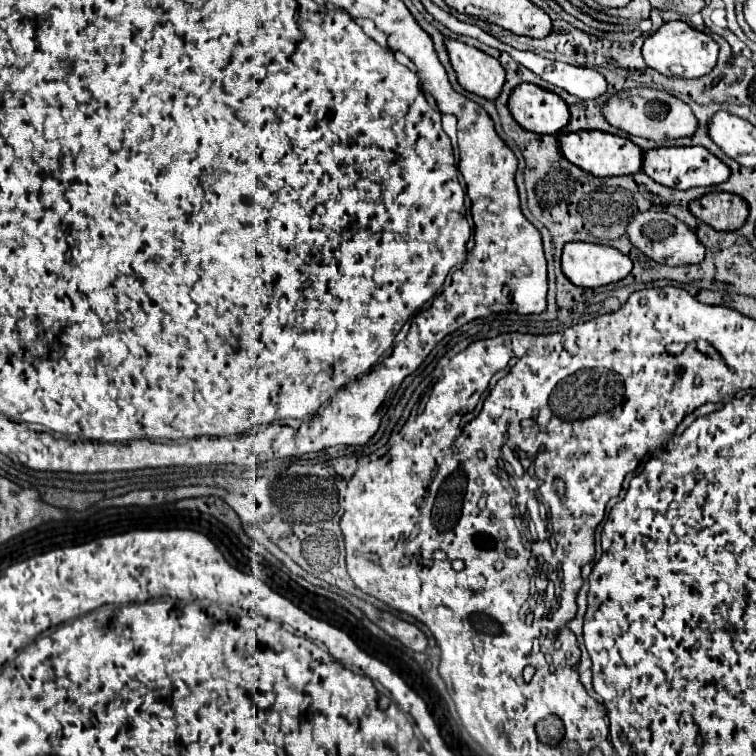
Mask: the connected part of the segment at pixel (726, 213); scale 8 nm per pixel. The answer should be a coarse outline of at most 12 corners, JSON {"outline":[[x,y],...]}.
{"outline":[[728,192],[704,194],[690,212],[722,232],[748,220],[744,198]]}

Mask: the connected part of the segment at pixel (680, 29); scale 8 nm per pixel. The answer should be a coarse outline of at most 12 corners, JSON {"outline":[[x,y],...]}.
{"outline":[[686,22],[662,24],[642,46],[666,76],[700,78],[718,44]]}

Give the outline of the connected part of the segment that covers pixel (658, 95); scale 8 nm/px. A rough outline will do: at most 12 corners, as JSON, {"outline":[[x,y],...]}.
{"outline":[[654,88],[608,98],[602,114],[630,136],[694,136],[686,102]]}

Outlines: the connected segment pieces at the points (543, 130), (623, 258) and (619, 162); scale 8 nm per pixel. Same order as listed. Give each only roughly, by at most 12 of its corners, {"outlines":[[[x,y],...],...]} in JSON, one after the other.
{"outlines":[[[536,84],[516,86],[508,108],[522,128],[558,134],[568,104]],[[568,242],[562,272],[582,288],[618,282],[632,260],[612,246]],[[600,130],[560,138],[562,154],[594,176],[636,174],[644,150]]]}

